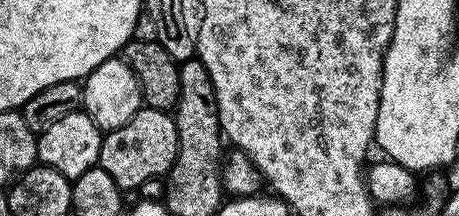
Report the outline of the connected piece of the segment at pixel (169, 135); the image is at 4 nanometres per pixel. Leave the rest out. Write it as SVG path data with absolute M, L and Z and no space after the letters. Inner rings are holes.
M141 108L137 114L130 116L130 120L126 120L126 124L122 124L122 128L104 134L98 164L111 185L113 182L124 190L136 190L151 178L167 175L179 150L175 117L166 110Z

